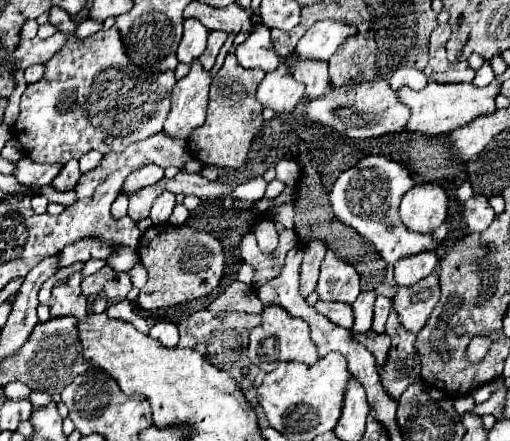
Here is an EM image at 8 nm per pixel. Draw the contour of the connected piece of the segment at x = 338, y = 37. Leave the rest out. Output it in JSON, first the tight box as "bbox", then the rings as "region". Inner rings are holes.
{"bbox":[294,20,356,60],"region":[[[322,20],[308,28],[294,54],[302,60],[328,60],[340,44],[356,34],[356,28],[342,20]]]}

